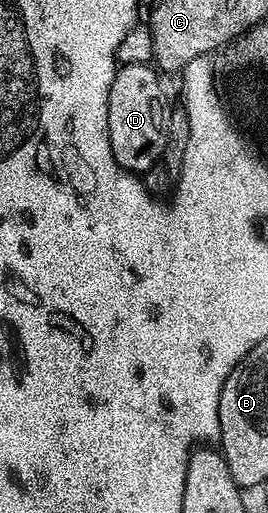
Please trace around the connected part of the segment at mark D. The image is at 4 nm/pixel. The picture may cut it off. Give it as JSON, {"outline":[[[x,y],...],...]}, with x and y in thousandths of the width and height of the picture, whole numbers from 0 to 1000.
{"outline":[[[459,123],[429,136],[418,173],[403,181],[403,267],[422,287],[425,310],[440,316],[444,326],[489,337],[560,335],[567,322],[601,312],[604,294],[619,287],[619,240],[612,238],[612,224],[604,232],[604,162],[590,152],[597,152],[593,140],[560,123]]]}

